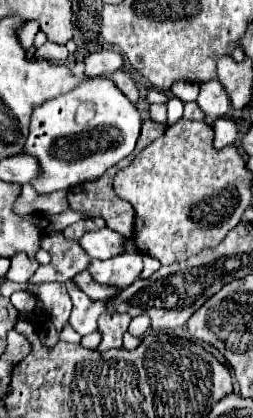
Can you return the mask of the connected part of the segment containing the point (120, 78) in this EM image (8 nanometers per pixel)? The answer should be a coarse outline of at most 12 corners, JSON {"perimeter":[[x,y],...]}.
{"perimeter":[[114,71],[110,79],[132,101],[138,101],[138,87],[124,71]]}

